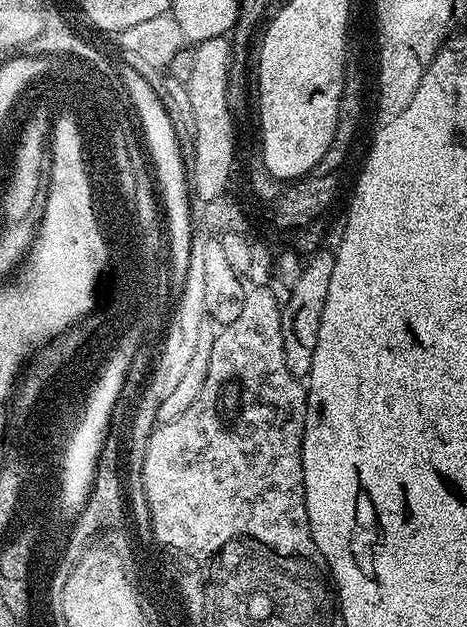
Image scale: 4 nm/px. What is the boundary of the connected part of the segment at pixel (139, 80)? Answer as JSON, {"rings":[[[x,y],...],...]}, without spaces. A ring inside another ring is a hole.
{"rings":[[[119,63],[117,71],[133,111],[138,111],[136,120],[137,123],[144,126],[144,138],[150,136],[146,146],[148,151],[154,148],[153,155],[157,157],[157,172],[162,172],[162,181],[159,184],[166,184],[165,200],[170,200],[170,214],[167,216],[167,220],[174,220],[174,229],[169,232],[169,239],[173,243],[173,261],[177,261],[177,269],[180,271],[174,282],[175,285],[181,286],[186,283],[186,271],[192,262],[192,256],[190,256],[190,200],[192,201],[192,192],[188,187],[188,164],[187,161],[182,161],[184,149],[178,144],[176,130],[172,126],[172,118],[168,114],[159,89],[155,85],[153,88],[141,76],[143,73],[133,63]]]}

